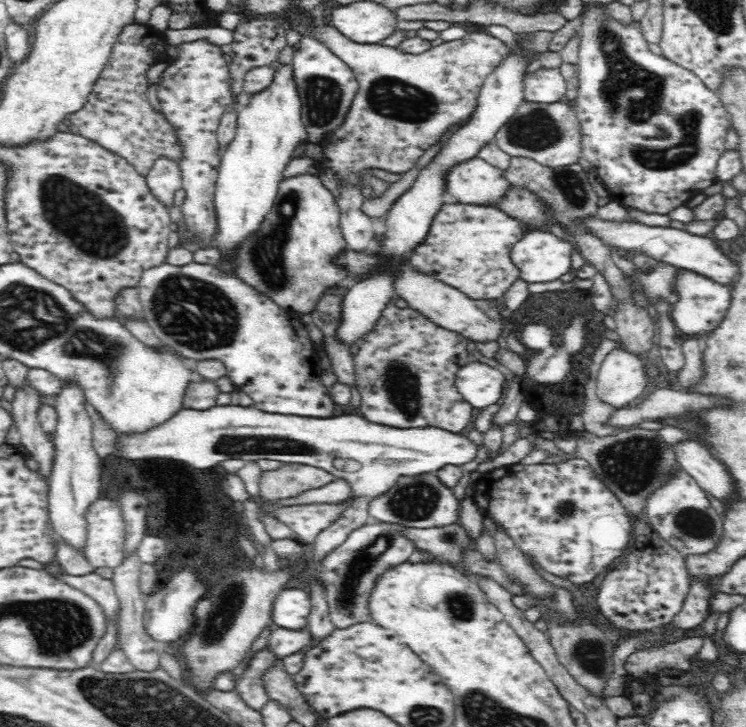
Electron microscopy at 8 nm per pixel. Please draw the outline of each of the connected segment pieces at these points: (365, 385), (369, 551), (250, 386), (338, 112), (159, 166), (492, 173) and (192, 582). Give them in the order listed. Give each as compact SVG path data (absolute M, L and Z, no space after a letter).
M400 303L398 308L396 305L388 306L381 312L375 328L362 338L359 351L354 356L355 384L362 394L359 405L362 416L374 424L387 427L426 428L426 424L434 424L434 428L446 428L448 432L464 431L472 418L472 406L460 394L455 378L460 367L469 363L468 360L472 359L462 335L434 325L408 306Z
M372 520L352 532L349 540L329 555L320 567L308 563L315 569L314 579L322 579L327 586L328 610L336 629L371 621L368 598L374 588L376 577L390 566L408 561L418 550L416 542L405 534L405 530L407 527L402 524Z
M194 261L186 266L174 266L166 262L153 266L142 273L136 287L142 303L141 317L150 324L159 342L196 361L218 359L226 367L235 390L246 392L258 410L306 417L339 416L338 403L320 377L322 369L318 351L298 313L271 302L266 295L259 294L258 290L242 279L228 276L217 265Z
M303 37L294 48L296 52L291 66L301 97L301 118L310 135L308 142L317 143L320 139L324 140L326 132L343 126L351 102L358 94L359 83L351 68L315 38Z
M160 158L146 176L150 193L154 194L162 205L170 209L174 206L176 192L183 188L182 171L174 160Z
M478 156L456 164L446 176L446 192L459 203L494 206L510 188L503 170Z
M184 570L172 576L166 588L146 597L146 612L144 612L144 628L146 632L155 640L160 642L174 642L178 640L192 625L194 626L196 618L192 620L192 608L196 608L204 598L204 586L200 580Z

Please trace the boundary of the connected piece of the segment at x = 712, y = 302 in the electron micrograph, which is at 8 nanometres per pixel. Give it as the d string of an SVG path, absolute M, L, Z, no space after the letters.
M681 269L676 276L674 289L677 293L677 306L671 308L669 318L672 318L674 326L684 334L699 335L714 331L730 306L730 288L694 271Z

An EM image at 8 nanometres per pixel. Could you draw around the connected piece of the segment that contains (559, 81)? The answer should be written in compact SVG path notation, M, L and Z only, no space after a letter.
M540 67L527 74L523 98L532 103L557 103L565 99L567 90L559 68Z

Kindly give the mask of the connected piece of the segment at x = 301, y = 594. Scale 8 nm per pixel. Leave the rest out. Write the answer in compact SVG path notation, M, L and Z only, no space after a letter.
M288 588L276 598L271 618L278 626L297 631L307 626L310 612L312 612L310 594L302 588Z

